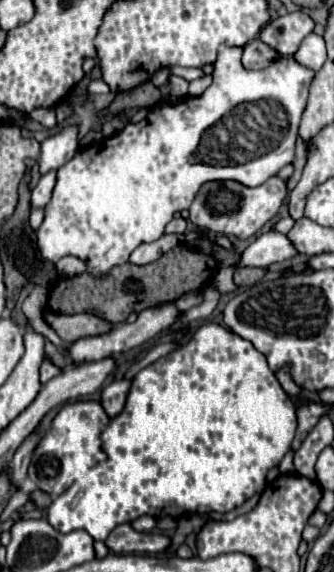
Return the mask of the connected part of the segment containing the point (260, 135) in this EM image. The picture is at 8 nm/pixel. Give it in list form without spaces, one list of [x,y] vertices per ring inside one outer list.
[[[223,45],[219,49],[219,55],[213,63],[213,81],[211,85],[197,97],[185,97],[179,103],[161,103],[155,105],[147,117],[139,123],[127,123],[123,127],[121,133],[103,139],[97,145],[97,153],[87,153],[87,149],[79,149],[75,153],[75,157],[71,161],[67,161],[59,171],[57,171],[57,183],[55,183],[55,191],[51,195],[51,203],[47,203],[45,207],[45,219],[41,223],[41,227],[37,229],[37,249],[41,249],[43,259],[57,263],[61,257],[73,255],[79,257],[81,261],[87,263],[87,273],[93,277],[103,277],[107,275],[107,271],[111,271],[117,265],[123,265],[129,261],[129,255],[133,253],[133,249],[137,249],[141,243],[151,243],[155,239],[159,239],[165,233],[165,225],[173,219],[175,213],[189,209],[191,199],[197,195],[199,187],[207,181],[237,181],[243,183],[245,187],[259,187],[263,185],[269,177],[277,175],[279,169],[283,169],[285,165],[289,165],[293,161],[295,155],[295,141],[297,141],[297,127],[301,121],[301,113],[305,109],[307,103],[307,91],[309,91],[309,83],[313,79],[315,71],[299,65],[293,57],[281,57],[279,61],[275,61],[273,65],[269,65],[267,69],[259,69],[259,71],[249,71],[241,65],[241,49],[239,47],[227,47]]]

